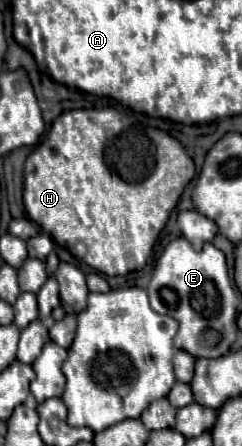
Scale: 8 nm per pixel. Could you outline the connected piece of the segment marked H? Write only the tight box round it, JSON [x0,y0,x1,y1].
[24,107,194,277]

